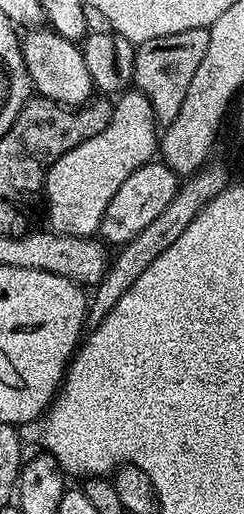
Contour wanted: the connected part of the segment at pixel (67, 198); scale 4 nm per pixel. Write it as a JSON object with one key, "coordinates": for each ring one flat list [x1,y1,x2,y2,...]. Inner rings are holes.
{"coordinates":[[126,90,116,97,111,114,111,122,95,138,87,138,87,142,79,142,67,154,60,156,45,175,44,203,49,203,48,227,63,236,92,237,101,227,101,219,107,210,107,202,115,198,115,190,139,170,139,166,150,163,159,152,159,125,157,116,151,110,151,102,142,92]]}

